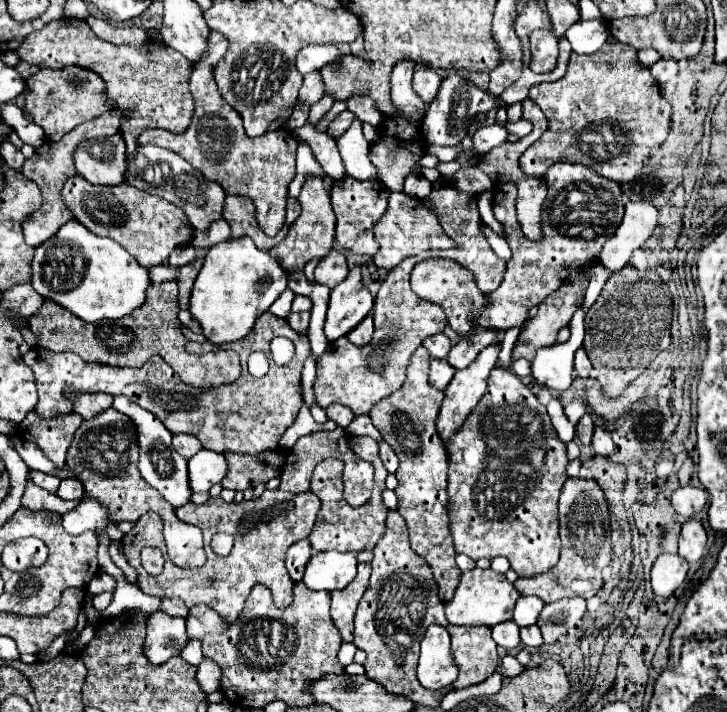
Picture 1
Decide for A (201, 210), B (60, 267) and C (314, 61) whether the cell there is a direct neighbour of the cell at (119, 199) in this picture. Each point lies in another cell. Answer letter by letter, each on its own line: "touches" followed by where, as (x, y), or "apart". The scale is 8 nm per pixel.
A: touches (165, 199)
B: touches (111, 239)
C: apart

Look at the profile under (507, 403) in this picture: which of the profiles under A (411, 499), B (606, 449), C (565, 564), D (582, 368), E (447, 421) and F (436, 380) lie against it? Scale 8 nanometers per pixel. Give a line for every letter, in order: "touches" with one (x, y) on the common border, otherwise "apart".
A: touches (448, 499)
B: apart
C: touches (558, 534)
D: apart
E: touches (475, 405)
F: apart

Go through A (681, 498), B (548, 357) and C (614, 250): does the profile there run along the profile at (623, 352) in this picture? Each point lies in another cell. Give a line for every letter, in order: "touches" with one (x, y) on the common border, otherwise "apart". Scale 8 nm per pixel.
A: apart
B: touches (585, 329)
C: touches (619, 270)

